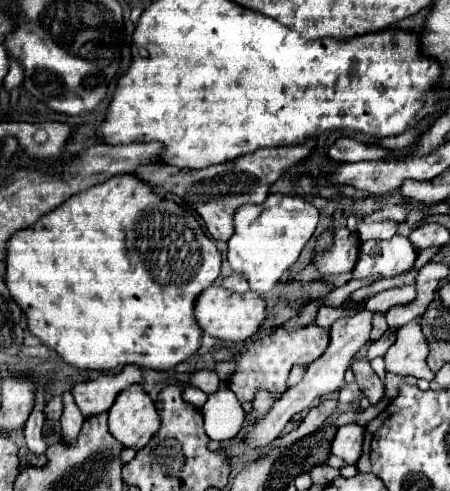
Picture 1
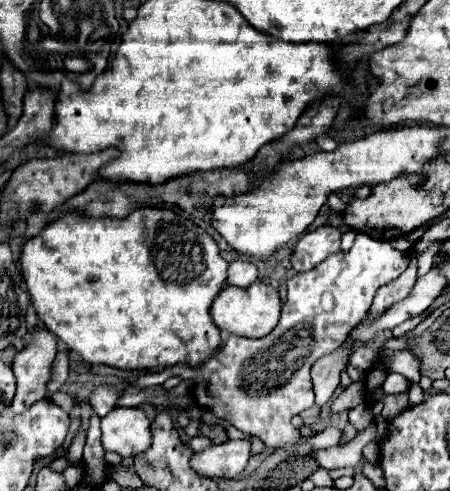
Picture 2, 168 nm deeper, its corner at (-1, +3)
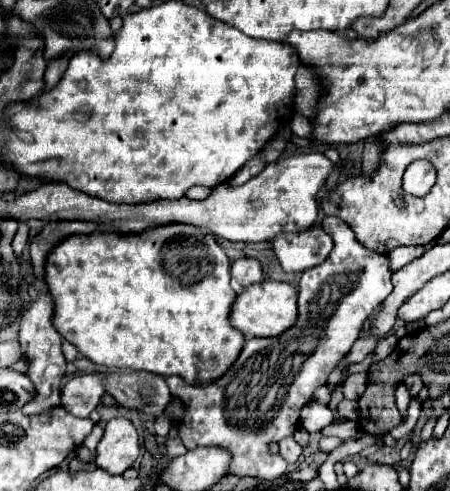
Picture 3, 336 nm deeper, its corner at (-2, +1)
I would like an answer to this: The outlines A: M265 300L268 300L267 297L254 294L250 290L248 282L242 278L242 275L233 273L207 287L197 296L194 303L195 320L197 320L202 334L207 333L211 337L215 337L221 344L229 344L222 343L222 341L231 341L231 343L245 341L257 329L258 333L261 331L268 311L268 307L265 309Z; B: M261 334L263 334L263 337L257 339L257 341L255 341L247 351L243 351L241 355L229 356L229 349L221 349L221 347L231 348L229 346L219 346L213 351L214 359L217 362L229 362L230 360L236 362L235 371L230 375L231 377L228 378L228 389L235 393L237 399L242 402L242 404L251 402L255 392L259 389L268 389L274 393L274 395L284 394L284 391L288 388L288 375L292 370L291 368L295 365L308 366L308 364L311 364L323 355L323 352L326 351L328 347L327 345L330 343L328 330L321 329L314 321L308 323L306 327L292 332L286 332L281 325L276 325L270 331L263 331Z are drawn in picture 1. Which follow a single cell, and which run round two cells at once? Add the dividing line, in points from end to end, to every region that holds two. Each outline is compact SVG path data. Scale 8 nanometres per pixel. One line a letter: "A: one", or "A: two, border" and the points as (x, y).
A: two, border (217, 282), (236, 293), (243, 293), (249, 290)
B: one

